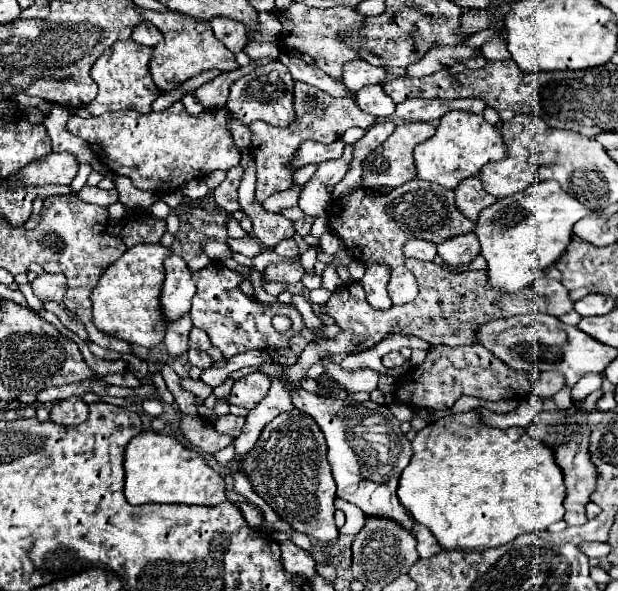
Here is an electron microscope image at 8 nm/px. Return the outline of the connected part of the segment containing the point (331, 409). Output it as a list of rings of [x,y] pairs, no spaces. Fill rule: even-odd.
[[[276,361],[264,363],[260,367],[245,367],[229,375],[234,381],[250,375],[250,373],[264,373],[270,379],[284,381],[284,387],[290,391],[292,405],[310,415],[322,429],[326,443],[328,443],[328,461],[332,467],[332,475],[338,485],[338,497],[358,505],[364,515],[380,515],[398,521],[402,527],[412,531],[412,519],[406,515],[396,489],[402,469],[410,463],[412,447],[406,435],[400,431],[400,421],[394,419],[388,407],[364,401],[364,403],[348,403],[344,399],[324,399],[316,393],[308,393],[284,375],[284,367]]]

